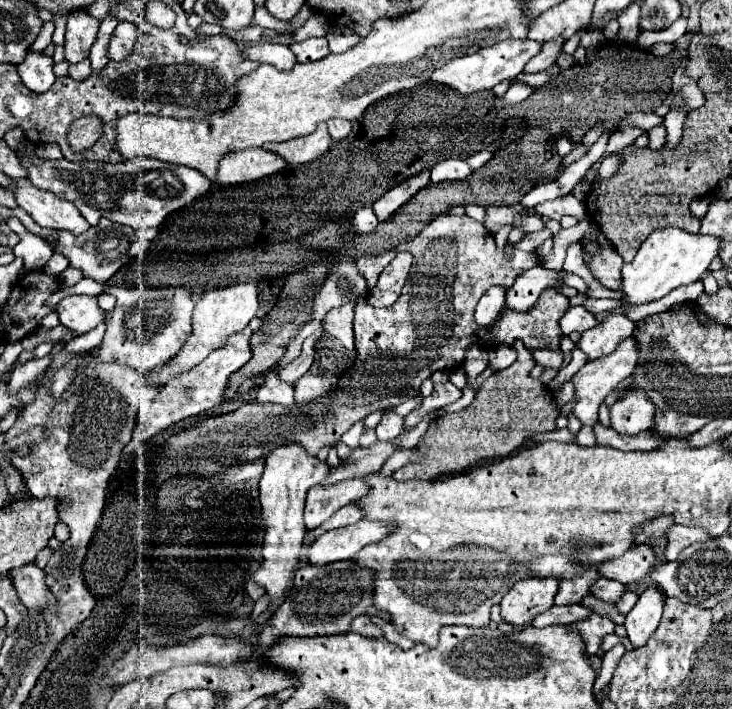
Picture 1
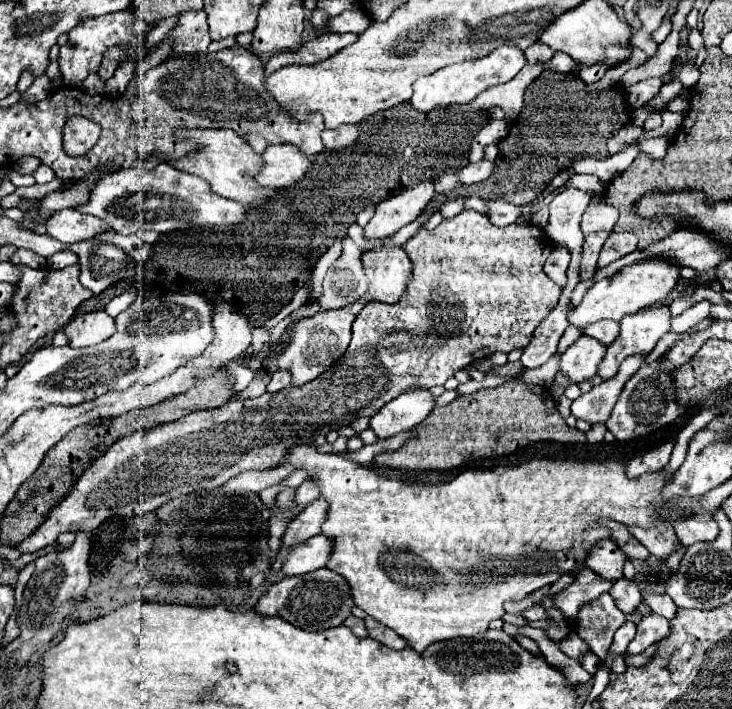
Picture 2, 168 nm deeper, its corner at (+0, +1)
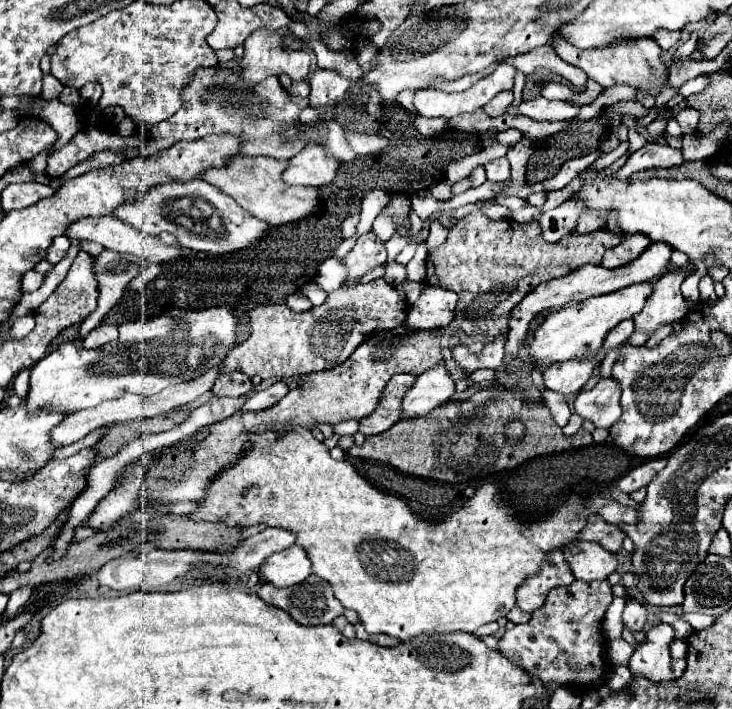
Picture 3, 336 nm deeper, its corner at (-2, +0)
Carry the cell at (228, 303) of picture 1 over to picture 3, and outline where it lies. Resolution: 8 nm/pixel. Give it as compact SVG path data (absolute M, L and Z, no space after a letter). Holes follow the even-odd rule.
M213 367L213 369L205 371L203 377L197 377L197 379L179 383L179 385L171 385L171 387L167 387L167 389L163 389L161 393L151 395L151 397L125 393L123 397L111 399L111 401L103 401L103 403L97 405L97 407L83 409L83 411L75 411L75 413L67 415L67 417L51 431L51 441L55 441L55 445L71 445L71 443L79 441L81 437L85 437L89 431L93 431L93 429L97 429L97 427L103 427L103 425L125 423L125 421L133 421L133 419L147 419L147 417L157 417L157 415L171 413L175 407L185 405L185 403L191 403L191 401L195 401L199 395L211 391L211 387L213 387L217 375L219 375L219 367Z

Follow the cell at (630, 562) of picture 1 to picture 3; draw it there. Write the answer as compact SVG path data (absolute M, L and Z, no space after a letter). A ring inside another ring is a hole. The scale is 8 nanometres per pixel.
M575 541L573 545L565 545L563 553L567 565L571 565L571 573L575 573L579 581L601 581L617 569L617 557L599 543Z

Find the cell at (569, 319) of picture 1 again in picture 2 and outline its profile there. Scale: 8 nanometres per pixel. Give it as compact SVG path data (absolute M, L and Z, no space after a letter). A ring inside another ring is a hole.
M601 320L597 324L589 324L589 328L585 328L587 336L593 336L597 340L601 340L603 344L611 344L617 336L619 336L619 322L613 320Z

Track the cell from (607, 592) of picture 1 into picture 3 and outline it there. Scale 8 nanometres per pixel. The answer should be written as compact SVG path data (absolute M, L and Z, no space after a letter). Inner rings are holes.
M629 599L625 603L625 611L623 611L623 625L631 631L631 633L639 633L645 627L647 621L647 609L643 603L639 603L637 599Z

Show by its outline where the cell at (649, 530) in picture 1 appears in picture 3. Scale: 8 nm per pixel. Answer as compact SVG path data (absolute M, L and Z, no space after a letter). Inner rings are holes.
M591 515L587 519L587 525L585 529L581 529L581 535L579 535L581 541L595 541L599 545L605 545L607 551L611 553L619 553L621 545L623 545L623 531L615 525L609 525L607 521L599 519L597 515Z

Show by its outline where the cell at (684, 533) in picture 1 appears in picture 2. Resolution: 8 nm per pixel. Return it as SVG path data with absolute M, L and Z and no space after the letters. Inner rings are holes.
M627 526L627 528L657 558L669 558L681 546L677 534L669 526L657 526L657 528Z

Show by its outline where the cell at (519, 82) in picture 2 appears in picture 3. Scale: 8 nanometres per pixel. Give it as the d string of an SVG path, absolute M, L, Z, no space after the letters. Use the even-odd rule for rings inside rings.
M417 117L417 119L413 119L413 127L415 127L421 135L425 135L425 137L433 137L437 131L445 131L445 129L449 129L447 123L449 123L449 121L443 119L443 117L439 117L439 119Z

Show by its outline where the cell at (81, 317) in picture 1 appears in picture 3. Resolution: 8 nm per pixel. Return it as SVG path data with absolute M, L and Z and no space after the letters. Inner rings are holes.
M101 325L83 339L83 347L97 349L103 347L105 343L111 343L115 337L117 337L117 325Z

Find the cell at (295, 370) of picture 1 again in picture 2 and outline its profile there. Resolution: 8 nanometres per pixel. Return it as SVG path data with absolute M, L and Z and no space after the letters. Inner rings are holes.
M273 372L273 376L271 376L271 382L269 382L269 386L267 386L267 392L277 392L277 390L283 390L285 386L291 386L291 376L289 376L289 372Z

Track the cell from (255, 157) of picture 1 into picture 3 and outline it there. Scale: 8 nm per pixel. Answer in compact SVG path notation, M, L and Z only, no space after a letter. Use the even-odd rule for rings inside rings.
M307 143L291 161L283 173L289 185L329 185L339 169L341 161L333 157L321 143Z

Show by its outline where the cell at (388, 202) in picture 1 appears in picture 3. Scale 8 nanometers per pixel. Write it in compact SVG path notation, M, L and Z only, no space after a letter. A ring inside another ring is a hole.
M373 231L361 235L353 247L353 251L343 259L347 267L347 277L343 285L359 285L361 277L369 273L373 267L383 265L387 259L387 251L383 243L375 237Z

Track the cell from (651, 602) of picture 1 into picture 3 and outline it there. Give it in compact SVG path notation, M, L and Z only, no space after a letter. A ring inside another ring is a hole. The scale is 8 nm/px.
M661 623L657 627L651 627L647 631L647 641L635 649L629 661L631 673L655 683L673 681L675 675L671 669L671 653L669 653L669 643L673 639L675 633L671 625Z

